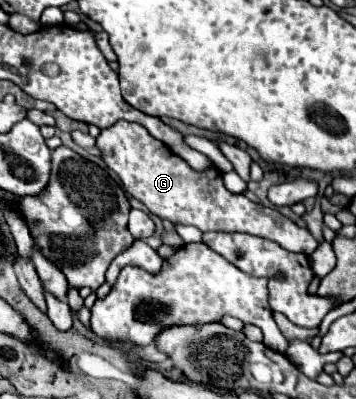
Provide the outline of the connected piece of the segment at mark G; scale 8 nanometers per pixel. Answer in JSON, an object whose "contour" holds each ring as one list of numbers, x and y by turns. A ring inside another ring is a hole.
{"contour":[[119,120,113,126,101,130,97,136,97,150,101,152,103,162,121,178,125,192,143,202,151,214,159,216,161,220,169,220,173,224,183,224,183,226,197,226,201,232,207,230,217,230,217,232,245,232,245,234,255,234,261,238,275,240,289,252,305,252,307,256,319,246,317,240,309,234,307,228,299,228,295,222,279,214,275,208,267,208,263,204,255,204,243,194,233,194,225,188,223,184,223,172,217,170,215,166,205,168,203,172,195,172,183,158,175,156,161,140,153,138,141,124]]}

